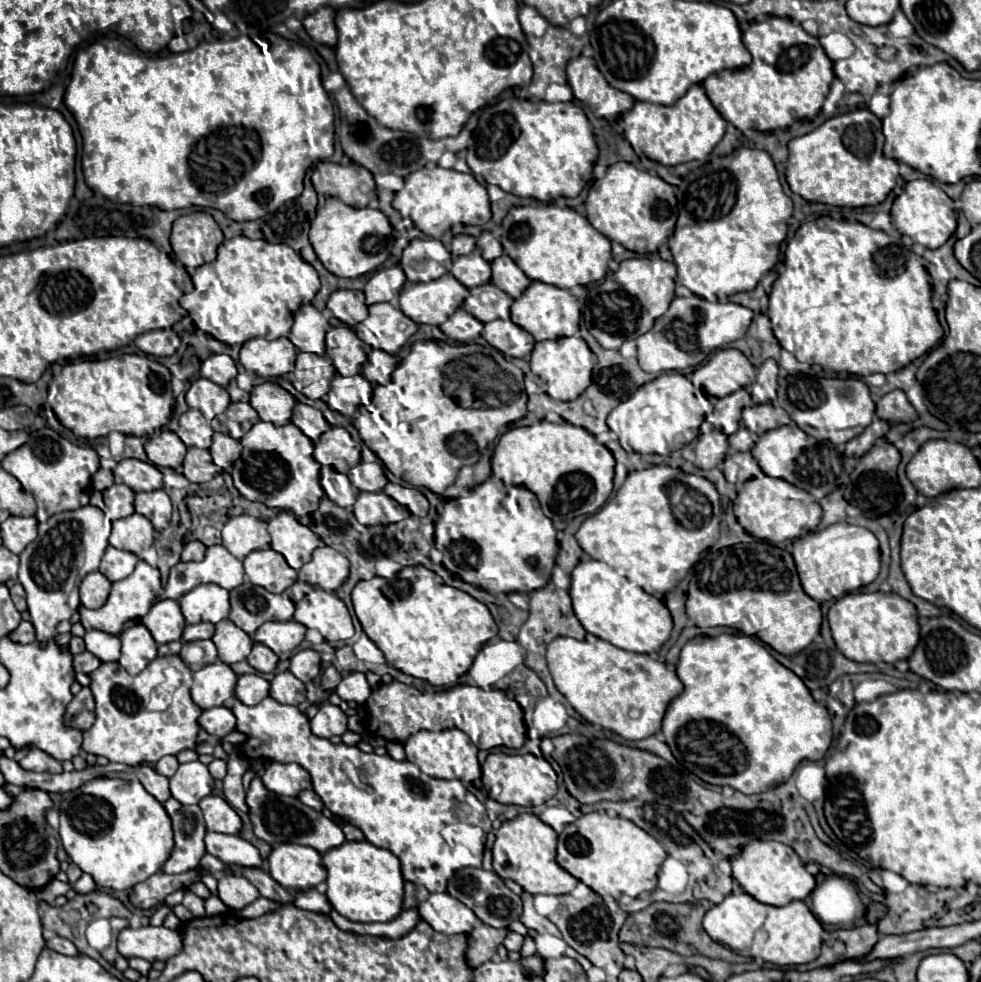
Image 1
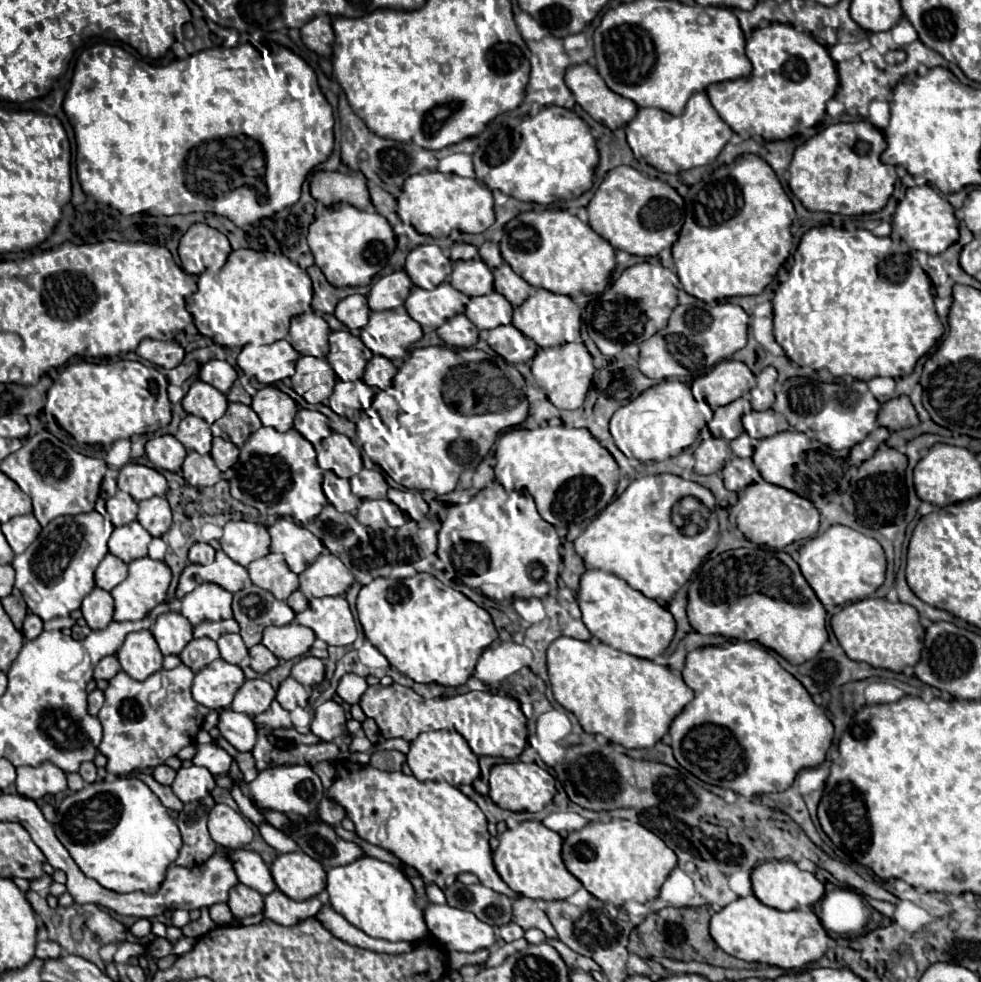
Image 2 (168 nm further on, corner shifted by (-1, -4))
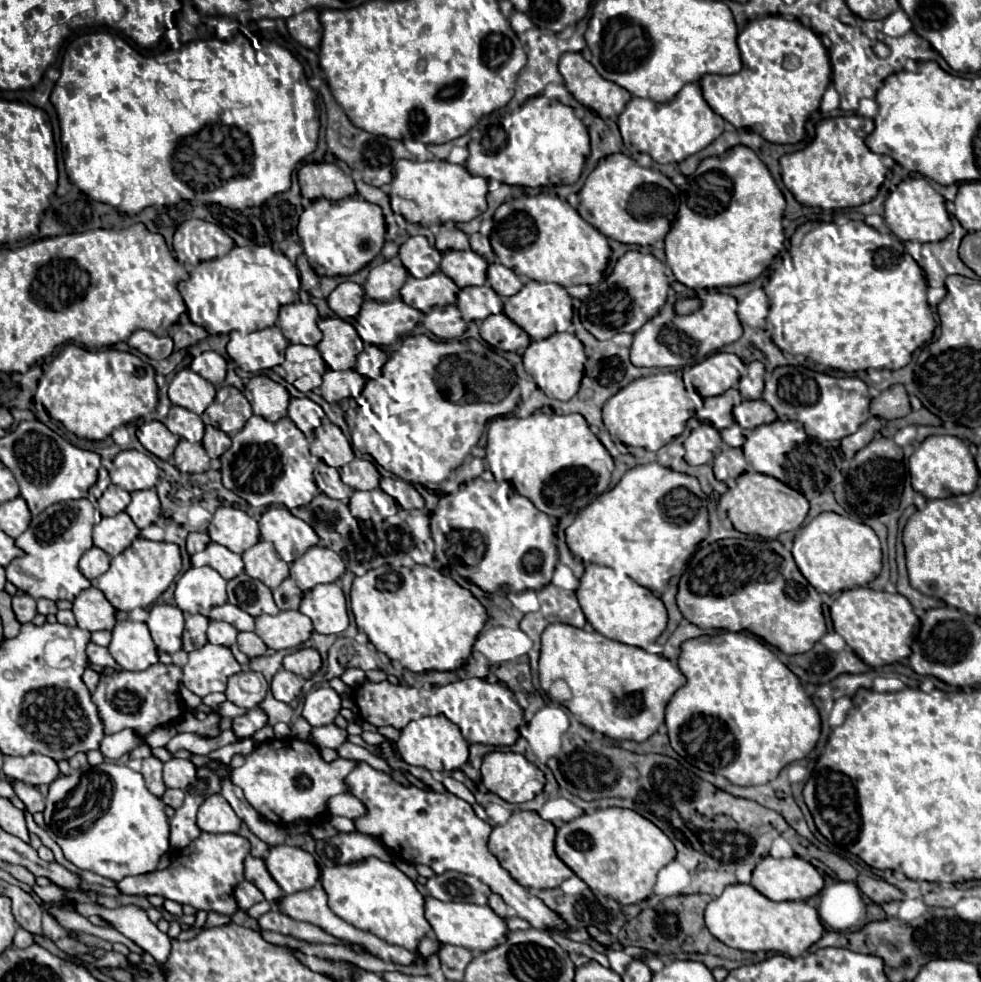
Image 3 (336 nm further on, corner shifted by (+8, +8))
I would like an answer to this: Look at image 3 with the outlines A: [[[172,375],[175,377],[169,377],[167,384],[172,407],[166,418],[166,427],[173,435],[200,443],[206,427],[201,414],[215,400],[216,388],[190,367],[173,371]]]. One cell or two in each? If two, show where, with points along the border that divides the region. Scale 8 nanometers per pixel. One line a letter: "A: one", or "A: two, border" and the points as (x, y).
A: two, border (172, 405), (183, 406), (200, 416)

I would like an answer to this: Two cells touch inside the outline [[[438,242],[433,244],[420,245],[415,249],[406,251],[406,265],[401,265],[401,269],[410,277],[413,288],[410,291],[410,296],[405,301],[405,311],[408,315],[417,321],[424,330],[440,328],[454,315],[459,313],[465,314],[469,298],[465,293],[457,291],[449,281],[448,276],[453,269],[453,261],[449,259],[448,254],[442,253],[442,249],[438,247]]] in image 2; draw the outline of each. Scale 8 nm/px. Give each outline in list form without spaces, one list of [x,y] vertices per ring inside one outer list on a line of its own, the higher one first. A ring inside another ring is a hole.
[[[438,242],[420,245],[406,251],[406,265],[401,269],[410,277],[413,286],[431,290],[447,280],[453,269],[453,261],[442,253]]]
[[[446,280],[431,290],[413,286],[404,308],[424,330],[435,330],[454,315],[465,314],[467,303],[466,294],[454,289]]]

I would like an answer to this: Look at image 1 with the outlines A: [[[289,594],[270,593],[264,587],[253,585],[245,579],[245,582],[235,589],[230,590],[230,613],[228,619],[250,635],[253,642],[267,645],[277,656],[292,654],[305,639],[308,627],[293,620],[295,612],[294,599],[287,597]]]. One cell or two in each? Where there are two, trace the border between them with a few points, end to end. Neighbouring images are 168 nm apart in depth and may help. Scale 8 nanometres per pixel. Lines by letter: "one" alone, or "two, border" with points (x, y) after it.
A: two, border (292, 620), (267, 620), (254, 632), (252, 638)

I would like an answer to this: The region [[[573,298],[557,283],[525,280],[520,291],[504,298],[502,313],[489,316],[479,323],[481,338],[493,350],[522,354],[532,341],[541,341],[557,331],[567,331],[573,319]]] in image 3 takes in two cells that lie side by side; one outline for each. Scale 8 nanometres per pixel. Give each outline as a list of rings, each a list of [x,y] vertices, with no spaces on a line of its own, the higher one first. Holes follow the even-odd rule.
[[[525,280],[520,291],[504,298],[503,312],[506,317],[514,321],[531,337],[532,341],[541,341],[557,331],[567,331],[573,319],[573,298],[561,285],[557,283],[539,283],[539,281]]]
[[[504,312],[489,316],[479,323],[481,338],[493,350],[522,354],[532,340]]]

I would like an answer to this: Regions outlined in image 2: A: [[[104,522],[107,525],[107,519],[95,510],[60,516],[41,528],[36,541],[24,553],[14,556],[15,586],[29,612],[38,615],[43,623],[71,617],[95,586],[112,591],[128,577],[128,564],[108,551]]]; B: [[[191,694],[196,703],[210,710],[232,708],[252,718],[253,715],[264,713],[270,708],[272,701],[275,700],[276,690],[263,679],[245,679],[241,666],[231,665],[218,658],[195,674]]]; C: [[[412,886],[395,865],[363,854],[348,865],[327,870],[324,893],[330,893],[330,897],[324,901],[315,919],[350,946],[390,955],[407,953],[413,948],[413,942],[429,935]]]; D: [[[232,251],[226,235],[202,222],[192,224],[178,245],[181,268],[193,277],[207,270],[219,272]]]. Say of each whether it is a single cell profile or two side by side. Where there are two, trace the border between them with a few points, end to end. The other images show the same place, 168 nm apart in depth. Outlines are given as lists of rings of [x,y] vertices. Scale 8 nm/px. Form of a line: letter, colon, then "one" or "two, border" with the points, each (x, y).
A: two, border (108, 551), (95, 569), (93, 575), (95, 585)
B: two, border (246, 679), (234, 693), (230, 704), (231, 707)
C: two, border (327, 899), (337, 912), (367, 934), (393, 941), (405, 940), (412, 944)
D: one

